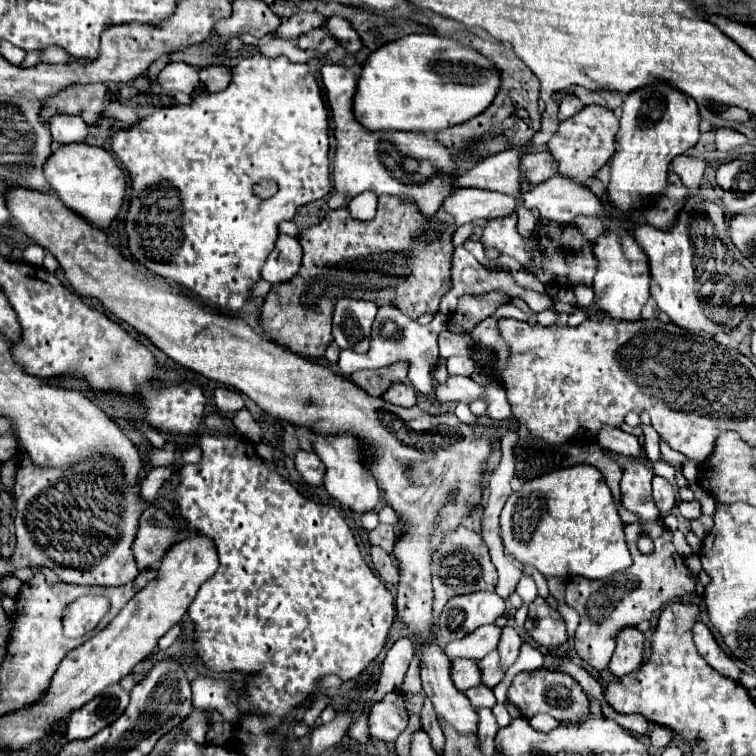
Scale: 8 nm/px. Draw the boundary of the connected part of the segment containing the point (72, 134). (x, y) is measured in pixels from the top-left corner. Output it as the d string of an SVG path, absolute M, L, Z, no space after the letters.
M55 114L49 120L49 128L51 128L53 140L61 144L85 142L89 136L89 126L83 122L83 118L69 116L69 114Z

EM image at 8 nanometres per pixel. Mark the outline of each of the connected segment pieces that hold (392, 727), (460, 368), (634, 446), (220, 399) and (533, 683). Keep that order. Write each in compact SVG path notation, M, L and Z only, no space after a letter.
M391 692L385 694L385 698L371 708L369 732L377 740L395 742L397 736L407 728L407 720L409 714L405 710L403 694Z
M451 356L451 358L447 358L447 372L451 376L455 376L455 374L471 376L473 368L475 368L475 362L469 356Z
M601 426L597 432L599 438L599 446L603 450L611 450L619 456L627 456L627 458L641 458L641 444L637 442L635 436L619 430L619 428L611 428L611 426Z
M222 387L214 391L215 405L223 413L235 413L243 408L243 397L235 392Z
M521 672L513 678L507 690L507 700L513 702L525 718L531 718L539 712L553 716L557 722L577 722L577 718L589 718L589 700L583 688L575 678L571 678L565 672Z

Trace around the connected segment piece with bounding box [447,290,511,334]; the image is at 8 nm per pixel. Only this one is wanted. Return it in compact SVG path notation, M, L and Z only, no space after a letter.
M501 290L487 292L485 296L469 296L469 294L463 294L459 298L459 304L457 304L455 312L451 312L447 316L447 328L451 332L469 334L481 320L493 316L495 310L501 304L507 304L509 300L511 300L511 296L507 296Z

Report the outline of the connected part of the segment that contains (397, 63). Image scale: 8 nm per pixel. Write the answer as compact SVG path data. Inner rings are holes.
M409 34L381 46L365 62L355 94L355 118L369 130L443 130L485 112L499 86L499 68L477 50L435 34Z

